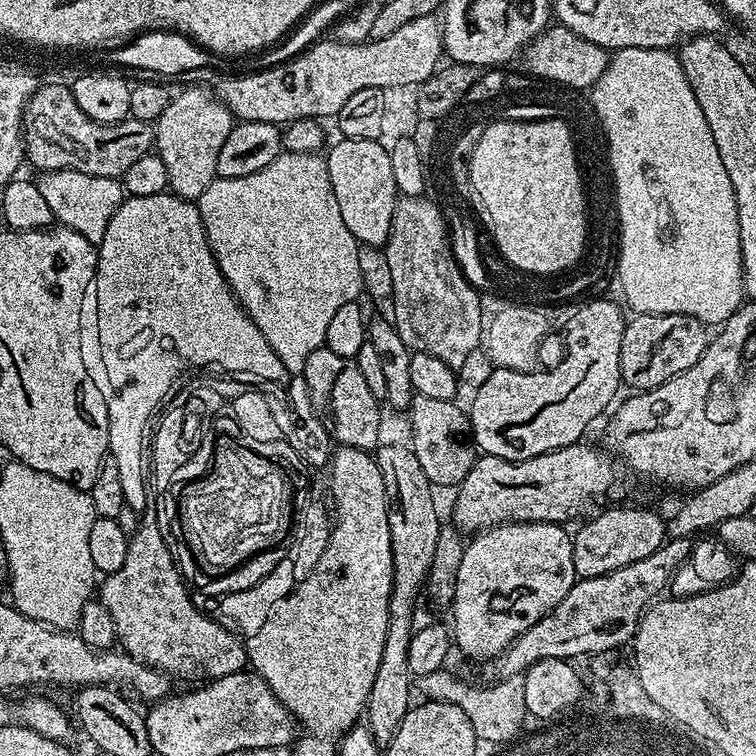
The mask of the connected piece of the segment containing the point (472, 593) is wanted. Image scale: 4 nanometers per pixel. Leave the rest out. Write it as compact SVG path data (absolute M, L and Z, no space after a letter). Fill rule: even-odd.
M500 524L496 528L487 528L484 532L477 532L464 545L462 554L462 564L458 569L457 590L454 593L454 600L450 609L452 624L450 623L450 632L454 637L454 644L457 649L461 648L472 660L492 660L495 661L516 639L534 622L538 622L546 614L550 614L570 594L570 590L576 584L578 579L574 570L574 550L572 549L572 536L567 532L564 524Z

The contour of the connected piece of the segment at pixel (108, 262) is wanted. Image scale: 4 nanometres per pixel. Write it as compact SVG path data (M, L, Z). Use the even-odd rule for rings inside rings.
M171 191L162 194L150 194L150 198L138 198L137 196L128 196L110 218L110 226L106 226L106 238L98 245L98 255L96 257L96 279L94 281L94 296L96 292L96 340L100 343L100 360L104 363L108 378L107 387L113 388L116 393L107 397L108 402L108 450L118 462L118 474L122 477L122 494L124 503L129 509L132 508L136 514L143 513L144 508L150 504L150 458L146 455L144 449L144 423L148 421L148 412L152 412L152 404L164 396L165 390L170 390L174 386L172 376L176 376L177 370L181 368L188 360L192 360L193 366L199 366L200 363L218 362L219 364L229 365L231 371L236 374L243 373L246 366L255 366L256 382L266 382L266 380L285 379L286 373L282 366L282 360L278 354L274 354L274 346L262 338L262 330L254 326L254 322L248 317L244 307L236 300L232 293L232 288L228 284L228 279L218 270L218 262L210 250L210 242L206 238L206 230L202 226L202 214L199 207L191 200L183 200L181 196L172 195Z

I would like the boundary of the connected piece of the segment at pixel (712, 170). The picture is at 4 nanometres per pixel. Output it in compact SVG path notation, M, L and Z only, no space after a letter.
M618 48L611 53L606 70L598 82L593 84L590 89L592 95L592 108L596 111L596 120L600 124L607 122L608 130L602 134L603 139L606 141L606 148L610 152L610 156L614 158L617 168L617 181L618 181L618 207L624 212L624 261L622 263L622 270L624 272L624 289L626 292L623 294L623 299L626 301L627 307L633 313L643 314L649 312L650 314L687 314L696 320L702 321L706 326L723 325L724 321L729 320L736 309L740 307L742 301L745 299L746 293L744 291L744 267L742 266L742 246L740 245L740 235L738 234L738 206L734 198L734 186L730 186L730 174L726 174L726 166L722 166L722 154L718 154L718 146L714 146L714 134L710 134L710 126L706 126L706 118L702 114L702 106L698 106L698 98L694 98L694 90L690 90L690 82L686 82L686 74L680 65L680 57L675 51L665 50L662 48Z

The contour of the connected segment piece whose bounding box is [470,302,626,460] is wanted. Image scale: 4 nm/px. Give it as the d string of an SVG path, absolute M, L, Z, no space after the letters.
M616 302L585 306L584 312L579 312L576 319L570 322L568 344L562 349L561 356L564 357L553 372L516 372L514 369L499 367L492 371L490 378L486 378L486 382L475 389L473 396L476 397L472 400L472 408L470 407L470 431L475 447L486 456L497 456L503 460L525 460L550 450L581 443L585 439L584 431L600 415L603 417L609 411L610 405L617 399L616 391L622 388L620 355L626 323L623 311L625 309Z

